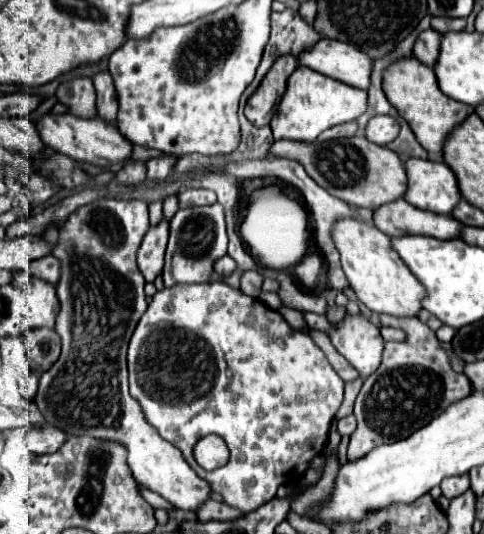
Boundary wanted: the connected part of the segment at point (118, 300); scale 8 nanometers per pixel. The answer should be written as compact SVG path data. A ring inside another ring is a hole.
M101 198L77 208L67 218L67 222L59 228L59 238L53 244L51 254L61 262L61 280L57 284L57 298L61 302L61 312L57 316L55 332L61 336L63 350L55 366L51 366L51 370L47 370L41 376L39 390L35 396L35 404L39 406L41 414L53 426L49 426L47 430L29 426L27 448L33 454L55 452L65 442L67 438L65 434L91 436L99 440L117 442L127 448L127 464L139 484L157 492L177 508L197 510L197 506L209 498L211 488L193 472L193 468L183 460L181 452L173 444L163 440L153 426L147 426L141 406L135 398L131 398L129 386L127 386L127 344L139 318L147 310L147 300L143 292L145 278L139 272L135 262L135 252L147 228L149 228L147 202L115 200L115 198L113 200Z

